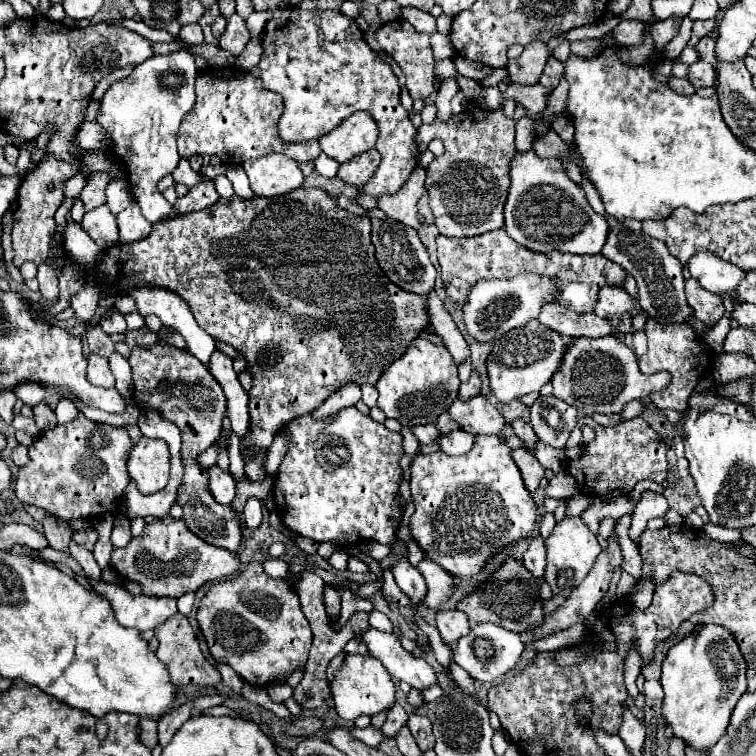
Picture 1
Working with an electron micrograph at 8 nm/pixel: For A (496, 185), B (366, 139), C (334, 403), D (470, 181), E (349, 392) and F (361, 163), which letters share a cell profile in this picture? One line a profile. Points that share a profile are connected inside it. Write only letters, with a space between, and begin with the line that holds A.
A D
B
C E
F

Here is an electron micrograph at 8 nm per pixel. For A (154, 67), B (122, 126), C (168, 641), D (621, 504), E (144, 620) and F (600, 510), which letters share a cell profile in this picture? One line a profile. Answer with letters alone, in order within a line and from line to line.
A B
C
D F
E

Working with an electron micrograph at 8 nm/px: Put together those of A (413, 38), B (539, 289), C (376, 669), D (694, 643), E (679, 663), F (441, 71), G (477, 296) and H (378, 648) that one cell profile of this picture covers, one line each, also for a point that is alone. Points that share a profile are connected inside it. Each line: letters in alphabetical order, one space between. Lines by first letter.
A
B G
C
D E
F
H

